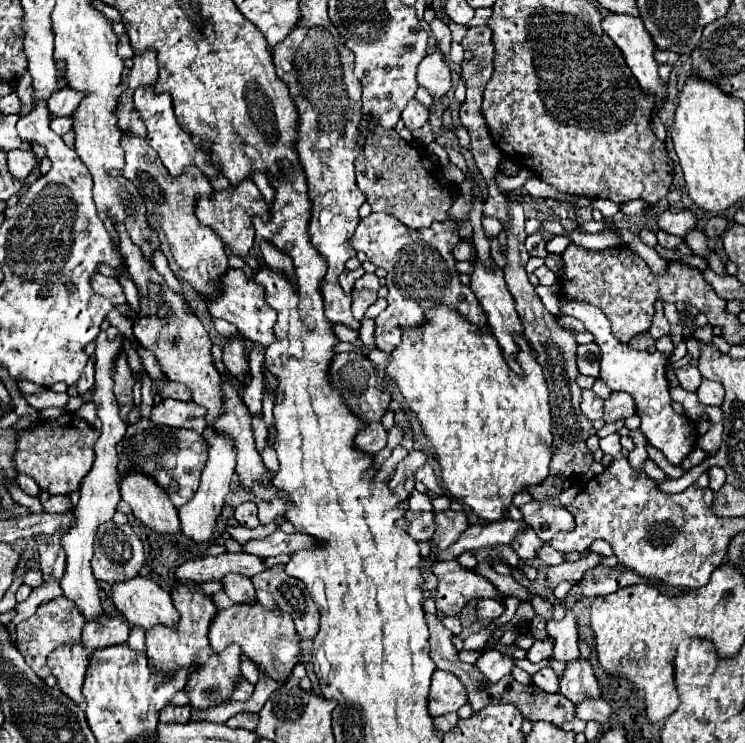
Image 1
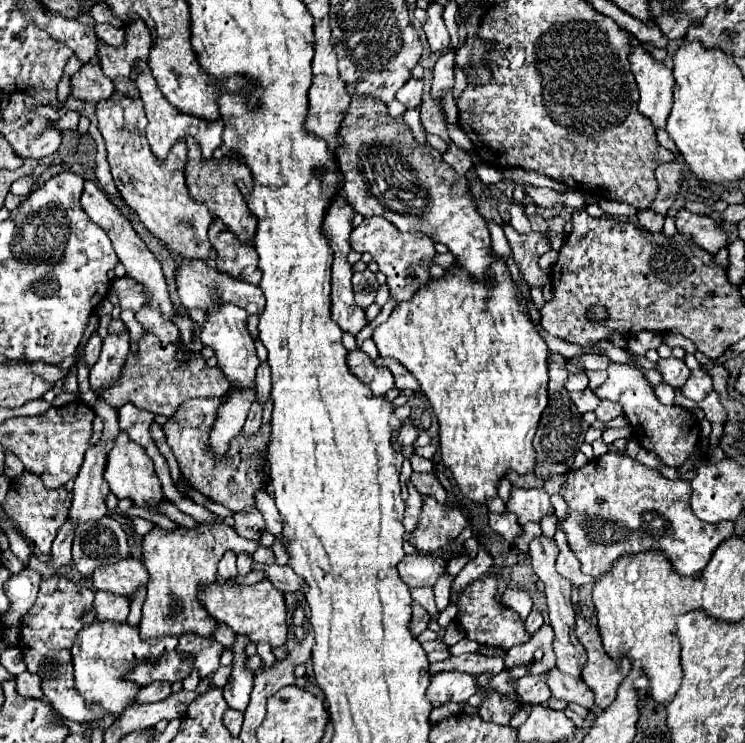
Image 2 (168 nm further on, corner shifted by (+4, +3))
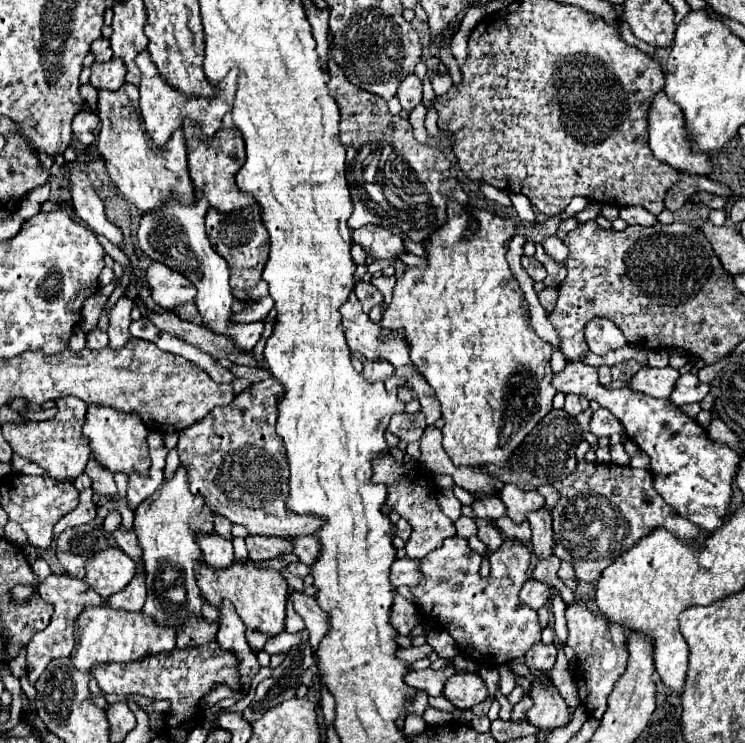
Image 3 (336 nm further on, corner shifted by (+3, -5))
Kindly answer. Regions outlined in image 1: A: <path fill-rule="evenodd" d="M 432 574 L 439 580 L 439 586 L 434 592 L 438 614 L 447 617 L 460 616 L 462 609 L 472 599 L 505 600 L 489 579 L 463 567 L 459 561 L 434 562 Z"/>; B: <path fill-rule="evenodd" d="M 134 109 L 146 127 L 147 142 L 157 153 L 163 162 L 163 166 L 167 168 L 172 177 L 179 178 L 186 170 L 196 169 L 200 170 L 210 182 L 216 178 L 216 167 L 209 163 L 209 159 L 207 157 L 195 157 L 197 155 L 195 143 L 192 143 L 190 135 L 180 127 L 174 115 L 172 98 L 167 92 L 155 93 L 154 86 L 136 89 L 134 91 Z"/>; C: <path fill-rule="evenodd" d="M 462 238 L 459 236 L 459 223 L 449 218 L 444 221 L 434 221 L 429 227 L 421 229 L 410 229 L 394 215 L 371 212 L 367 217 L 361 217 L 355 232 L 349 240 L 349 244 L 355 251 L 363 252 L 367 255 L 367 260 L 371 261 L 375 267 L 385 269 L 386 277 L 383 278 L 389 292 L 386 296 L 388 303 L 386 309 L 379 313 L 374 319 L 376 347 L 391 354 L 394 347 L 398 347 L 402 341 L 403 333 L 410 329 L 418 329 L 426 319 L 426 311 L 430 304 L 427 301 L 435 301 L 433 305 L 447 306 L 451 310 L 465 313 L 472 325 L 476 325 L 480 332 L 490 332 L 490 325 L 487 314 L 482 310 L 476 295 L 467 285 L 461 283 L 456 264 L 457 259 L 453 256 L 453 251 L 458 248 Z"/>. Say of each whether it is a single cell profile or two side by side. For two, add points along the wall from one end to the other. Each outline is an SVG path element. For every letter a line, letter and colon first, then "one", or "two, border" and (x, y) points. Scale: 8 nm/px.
A: one
B: one
C: one

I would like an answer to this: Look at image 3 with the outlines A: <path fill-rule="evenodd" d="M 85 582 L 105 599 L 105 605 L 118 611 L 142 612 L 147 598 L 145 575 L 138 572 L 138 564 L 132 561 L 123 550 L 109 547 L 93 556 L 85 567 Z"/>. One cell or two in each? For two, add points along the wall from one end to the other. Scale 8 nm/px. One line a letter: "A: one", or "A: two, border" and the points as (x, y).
A: two, border (138, 572), (122, 590), (110, 594), (105, 599)

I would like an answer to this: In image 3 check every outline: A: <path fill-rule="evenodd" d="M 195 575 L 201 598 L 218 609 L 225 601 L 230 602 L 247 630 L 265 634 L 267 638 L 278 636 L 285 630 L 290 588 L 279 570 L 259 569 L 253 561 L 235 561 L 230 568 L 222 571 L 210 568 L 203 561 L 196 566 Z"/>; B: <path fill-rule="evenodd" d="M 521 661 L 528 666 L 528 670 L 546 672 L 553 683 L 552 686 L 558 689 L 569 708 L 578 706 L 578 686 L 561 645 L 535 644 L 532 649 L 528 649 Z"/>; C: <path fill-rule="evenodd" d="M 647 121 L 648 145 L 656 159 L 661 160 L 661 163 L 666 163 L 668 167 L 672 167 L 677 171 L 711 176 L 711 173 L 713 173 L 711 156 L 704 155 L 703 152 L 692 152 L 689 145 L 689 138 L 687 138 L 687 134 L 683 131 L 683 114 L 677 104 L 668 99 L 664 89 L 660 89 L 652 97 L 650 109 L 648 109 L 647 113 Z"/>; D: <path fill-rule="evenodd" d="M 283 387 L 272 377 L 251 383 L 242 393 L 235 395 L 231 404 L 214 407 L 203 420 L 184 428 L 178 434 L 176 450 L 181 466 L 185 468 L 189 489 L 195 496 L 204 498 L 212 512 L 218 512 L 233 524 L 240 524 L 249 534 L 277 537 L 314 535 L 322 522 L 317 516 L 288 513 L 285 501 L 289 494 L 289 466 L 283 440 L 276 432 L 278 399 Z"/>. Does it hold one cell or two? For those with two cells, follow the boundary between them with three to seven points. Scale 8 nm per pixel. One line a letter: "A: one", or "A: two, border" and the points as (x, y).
A: one
B: two, border (558, 645), (556, 647), (555, 662), (547, 674)
C: one
D: one

